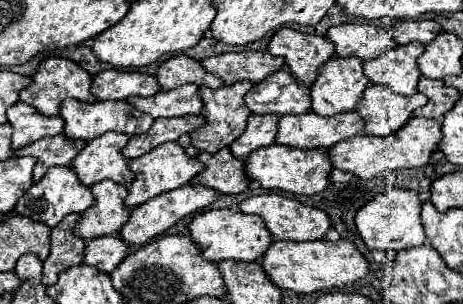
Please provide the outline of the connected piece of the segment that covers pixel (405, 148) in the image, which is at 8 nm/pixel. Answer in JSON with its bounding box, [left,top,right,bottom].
[328,117,442,179]

